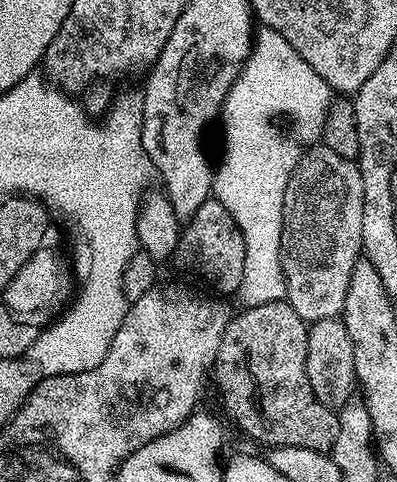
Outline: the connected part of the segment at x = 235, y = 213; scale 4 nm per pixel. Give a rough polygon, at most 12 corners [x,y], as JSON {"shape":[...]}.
{"shape":[[261,26],[222,108],[214,198],[244,307],[286,296],[284,194],[334,92]]}

